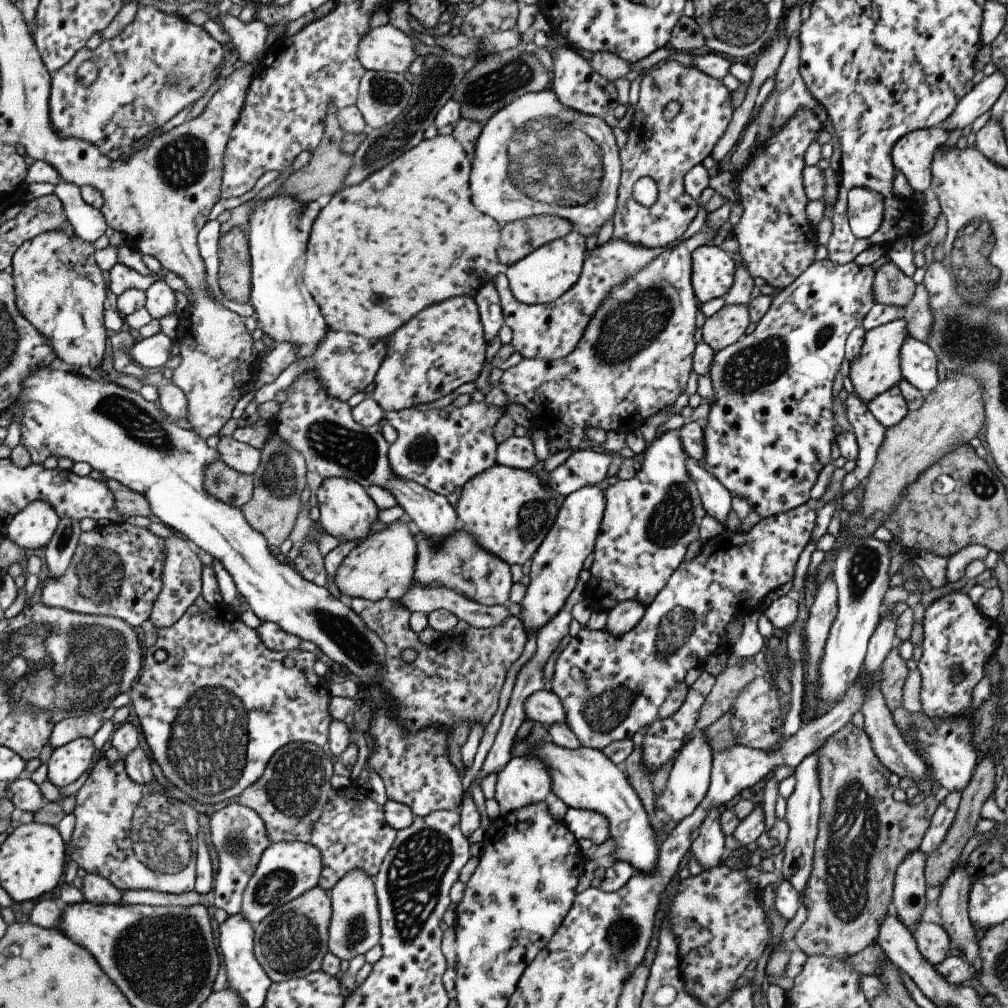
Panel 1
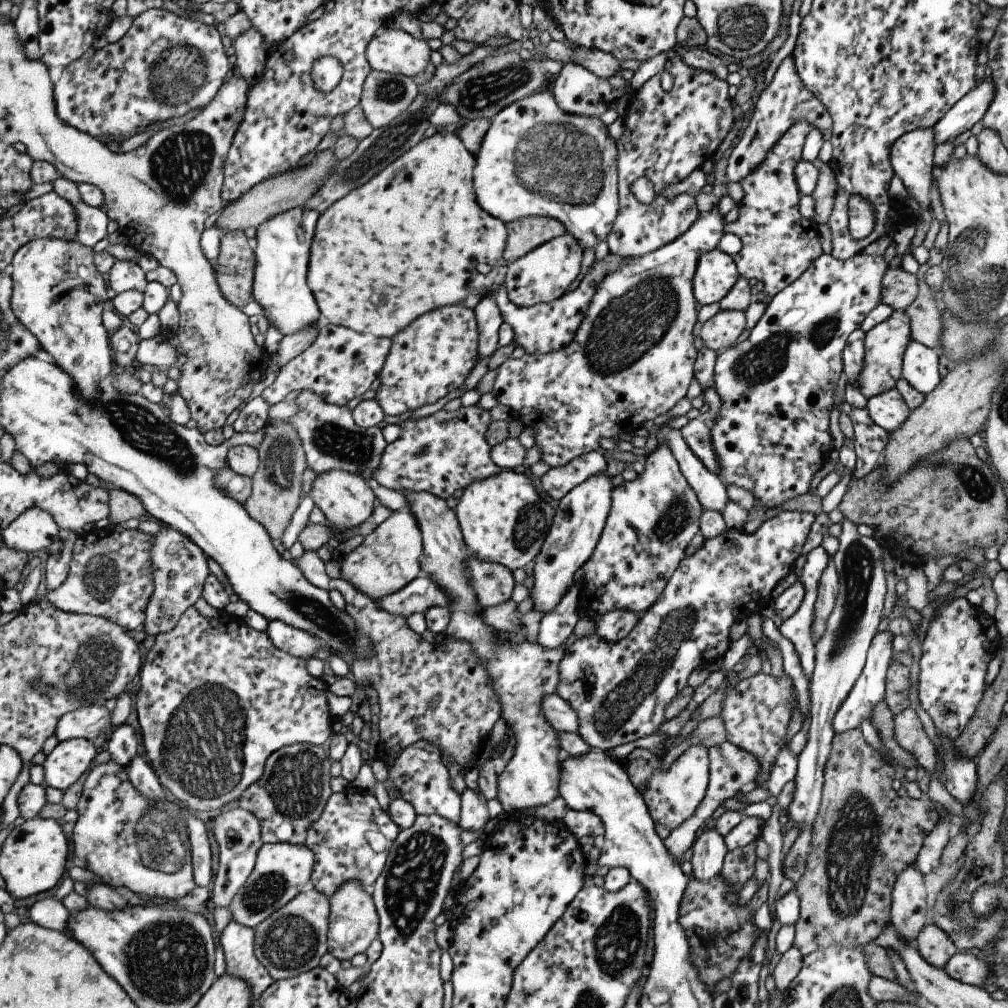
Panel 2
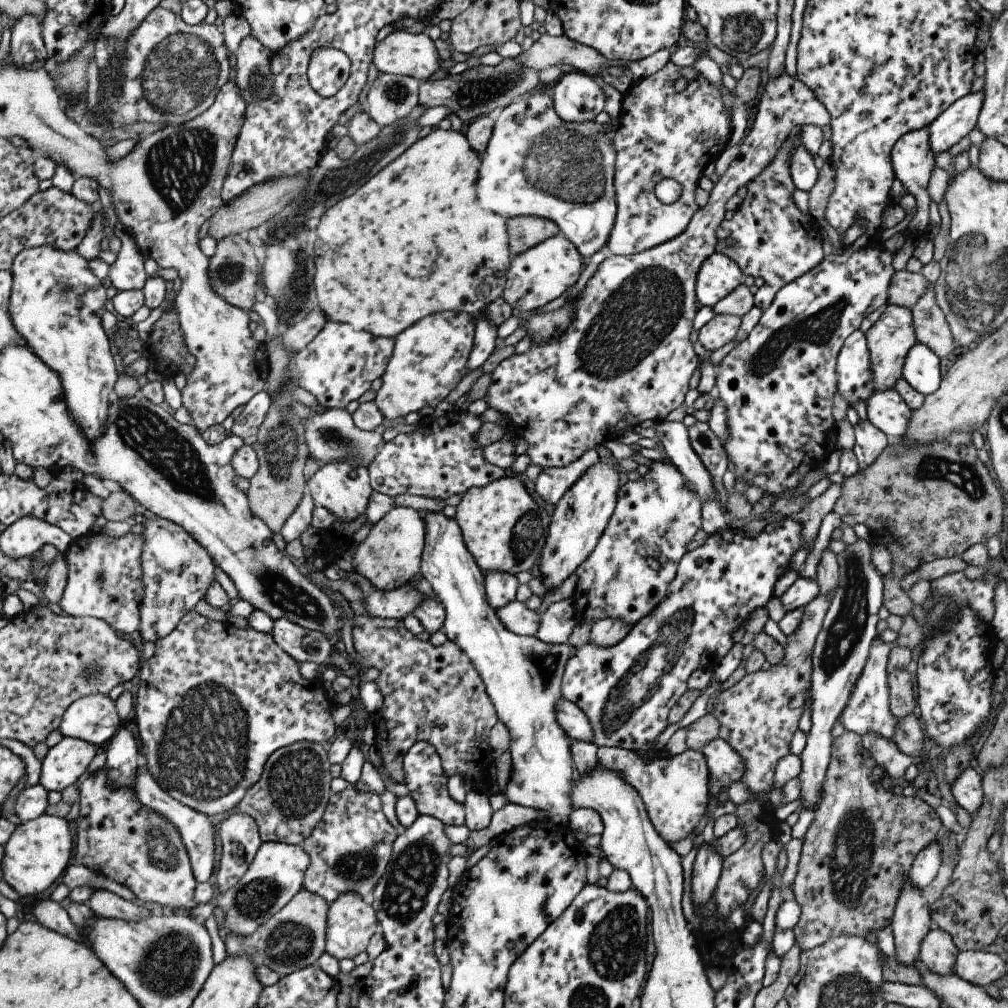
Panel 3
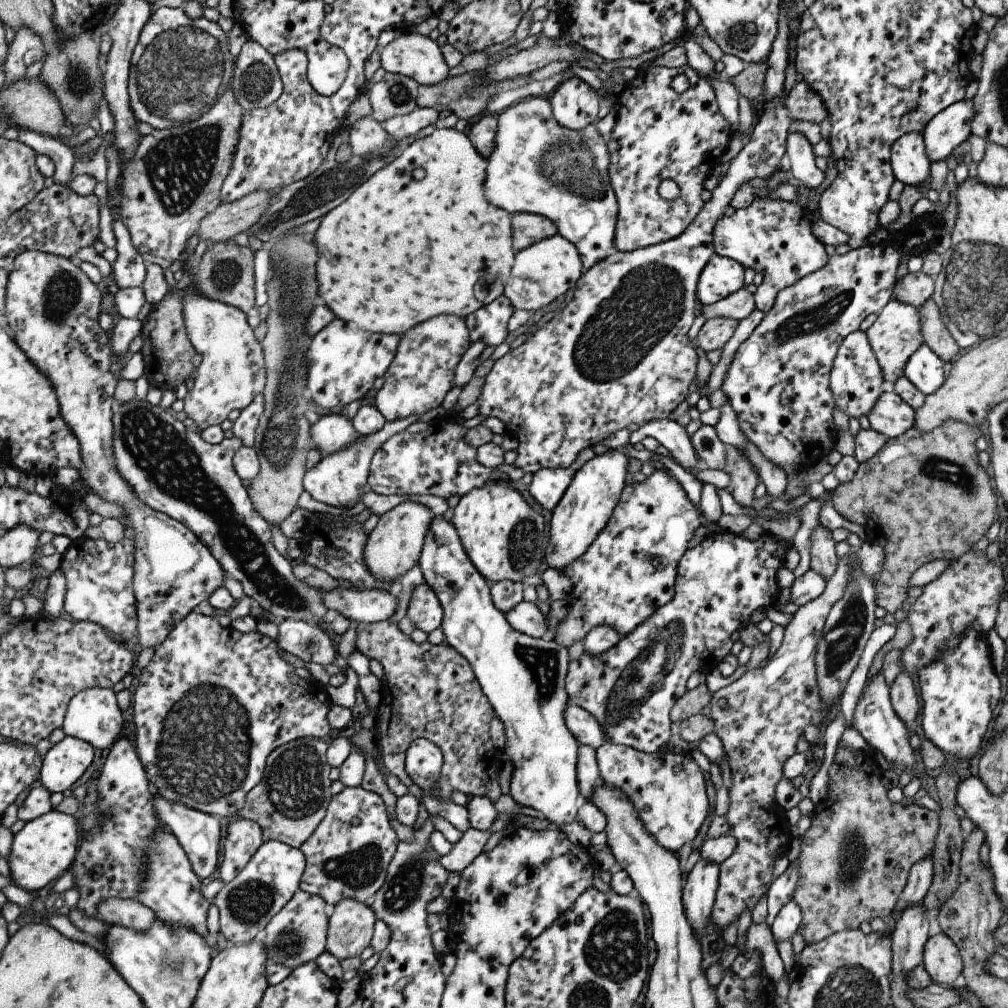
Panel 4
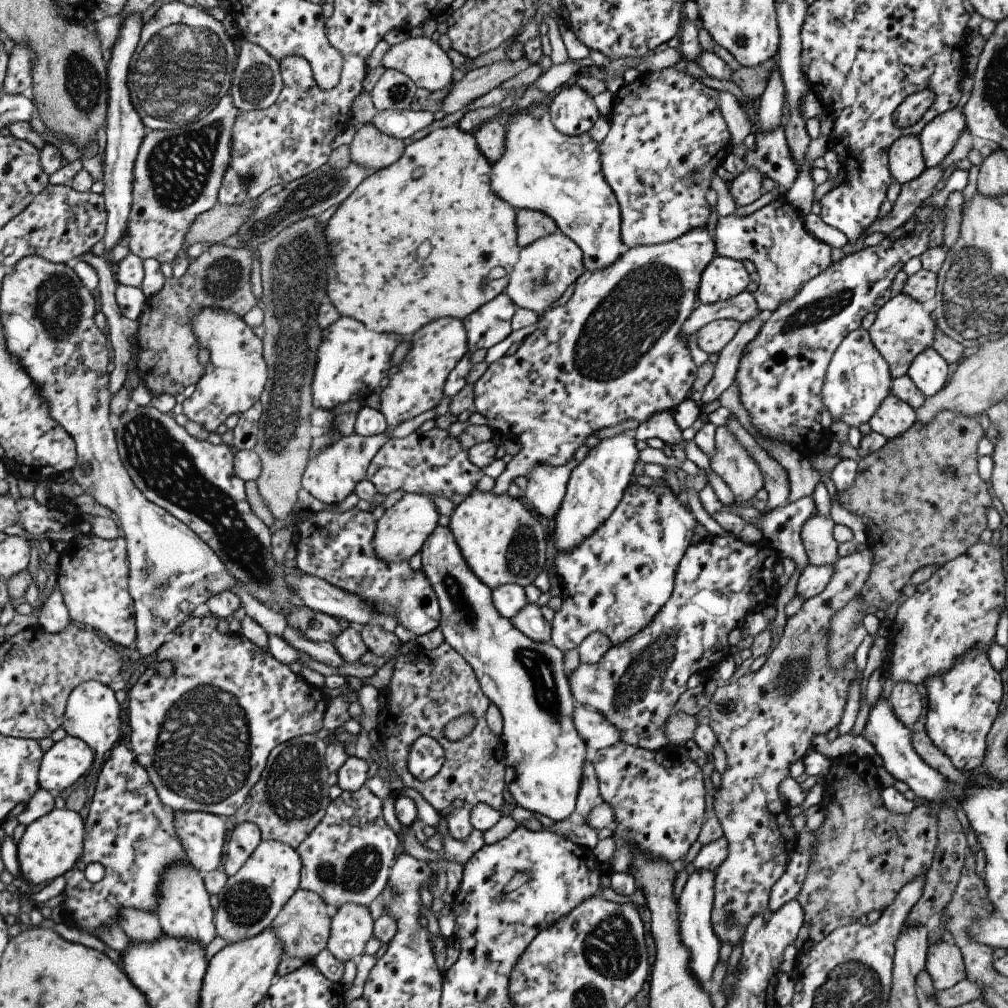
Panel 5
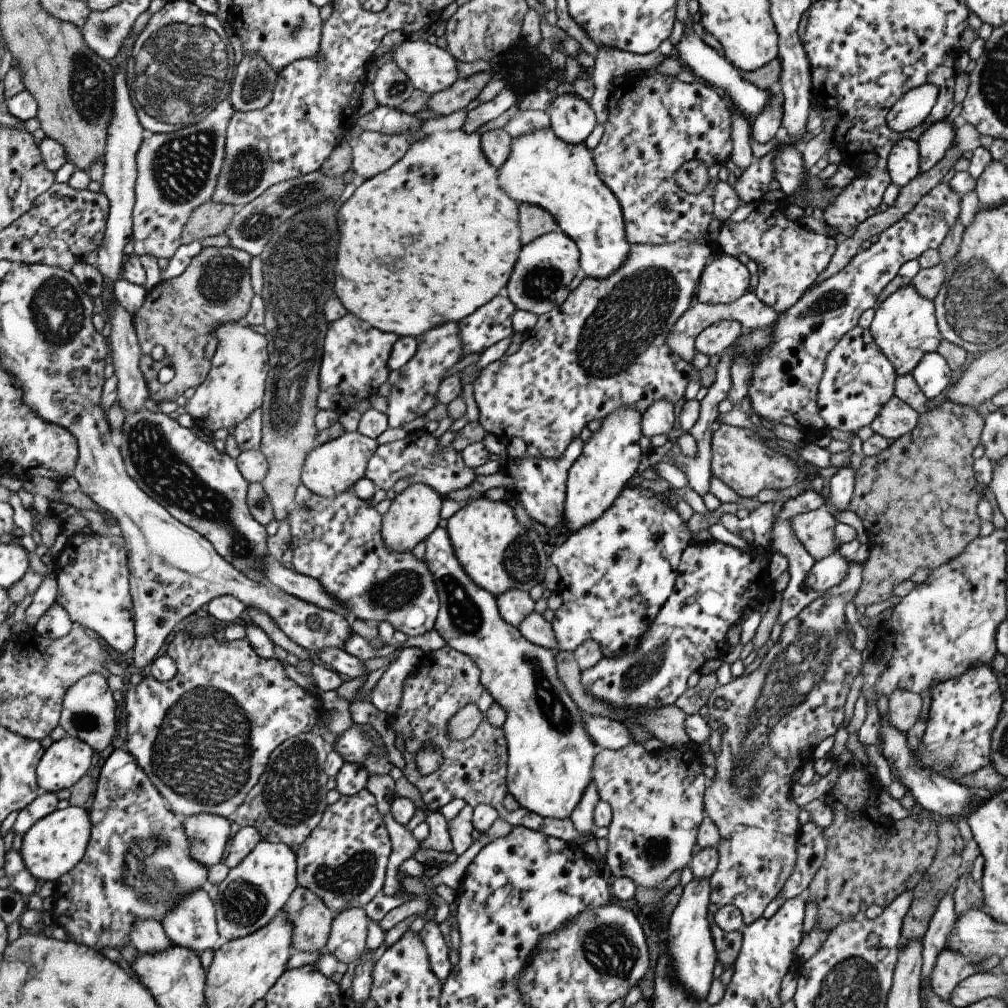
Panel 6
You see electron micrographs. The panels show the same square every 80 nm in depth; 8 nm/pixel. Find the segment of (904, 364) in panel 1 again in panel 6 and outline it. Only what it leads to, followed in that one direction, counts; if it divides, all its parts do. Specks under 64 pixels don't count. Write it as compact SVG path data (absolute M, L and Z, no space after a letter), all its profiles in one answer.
M936 351L925 354L910 374L927 400L937 398L945 388L949 388L951 370Z

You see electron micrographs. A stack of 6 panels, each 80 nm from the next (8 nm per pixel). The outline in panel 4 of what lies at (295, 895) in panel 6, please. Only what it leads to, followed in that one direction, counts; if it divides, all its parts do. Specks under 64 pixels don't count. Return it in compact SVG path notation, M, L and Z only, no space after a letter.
M298 889L292 898L269 920L263 932L263 946L267 963L283 964L285 968L302 966L324 952L328 918L325 916L325 903L319 896Z

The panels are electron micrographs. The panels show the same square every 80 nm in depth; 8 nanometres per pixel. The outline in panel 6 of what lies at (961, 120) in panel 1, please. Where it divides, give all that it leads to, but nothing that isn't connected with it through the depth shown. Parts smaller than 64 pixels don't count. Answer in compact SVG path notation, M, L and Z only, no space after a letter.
M946 120L931 124L919 138L917 138L919 156L919 174L927 172L943 158L945 150L951 146L956 132L953 125Z

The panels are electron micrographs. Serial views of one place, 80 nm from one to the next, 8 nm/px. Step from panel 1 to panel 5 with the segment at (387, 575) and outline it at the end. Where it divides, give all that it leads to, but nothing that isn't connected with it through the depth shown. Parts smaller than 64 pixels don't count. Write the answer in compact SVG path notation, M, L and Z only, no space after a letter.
M405 491L405 494L393 506L384 510L383 515L376 521L373 534L375 556L383 562L408 562L411 556L421 549L425 538L438 527L438 517L433 497Z

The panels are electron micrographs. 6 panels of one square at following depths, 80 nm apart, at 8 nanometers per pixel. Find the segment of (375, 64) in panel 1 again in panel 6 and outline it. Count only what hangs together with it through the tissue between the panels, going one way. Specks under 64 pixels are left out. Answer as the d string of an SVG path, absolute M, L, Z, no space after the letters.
M425 40L403 41L391 60L409 78L414 89L429 95L445 90L458 79L455 60Z

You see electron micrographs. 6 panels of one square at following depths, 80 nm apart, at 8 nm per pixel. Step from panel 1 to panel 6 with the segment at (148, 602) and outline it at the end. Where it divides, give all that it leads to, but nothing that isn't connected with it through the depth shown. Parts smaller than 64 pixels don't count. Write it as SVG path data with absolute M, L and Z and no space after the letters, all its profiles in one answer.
M80 532L62 541L64 545L53 560L56 603L62 606L71 623L96 632L120 655L133 649L134 611L123 538Z

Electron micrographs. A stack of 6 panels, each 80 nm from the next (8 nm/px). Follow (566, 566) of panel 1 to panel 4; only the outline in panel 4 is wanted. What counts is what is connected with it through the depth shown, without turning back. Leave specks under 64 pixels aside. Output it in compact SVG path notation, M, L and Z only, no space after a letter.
M608 448L607 452L599 456L594 455L573 474L571 483L551 511L549 538L544 547L544 563L548 568L562 574L565 566L579 558L607 524L620 498L621 490L625 487L628 459L629 457L617 448Z

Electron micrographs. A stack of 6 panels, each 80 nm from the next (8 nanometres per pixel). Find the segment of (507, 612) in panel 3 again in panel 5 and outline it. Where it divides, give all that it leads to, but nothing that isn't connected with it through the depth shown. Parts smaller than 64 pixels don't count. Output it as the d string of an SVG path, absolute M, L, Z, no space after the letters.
M525 604L509 622L533 642L548 643L550 640L549 623L545 621L540 608L535 604Z

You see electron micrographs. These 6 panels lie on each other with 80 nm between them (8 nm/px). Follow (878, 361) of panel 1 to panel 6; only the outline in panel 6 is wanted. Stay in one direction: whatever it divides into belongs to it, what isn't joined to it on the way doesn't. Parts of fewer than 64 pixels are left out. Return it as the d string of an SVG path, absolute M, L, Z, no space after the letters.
M909 278L903 279L903 284L877 306L868 329L873 343L889 360L897 375L911 373L919 360L925 354L935 352L941 342L933 302L919 296L909 281Z

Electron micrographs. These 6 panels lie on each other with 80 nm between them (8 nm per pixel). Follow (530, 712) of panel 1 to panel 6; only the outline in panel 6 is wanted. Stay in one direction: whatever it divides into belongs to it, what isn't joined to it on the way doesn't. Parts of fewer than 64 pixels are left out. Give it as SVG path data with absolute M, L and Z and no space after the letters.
M583 713L583 726L585 726L585 732L589 734L591 742L595 742L595 746L599 746L599 748L619 750L627 744L635 744L627 726L623 726L615 720Z

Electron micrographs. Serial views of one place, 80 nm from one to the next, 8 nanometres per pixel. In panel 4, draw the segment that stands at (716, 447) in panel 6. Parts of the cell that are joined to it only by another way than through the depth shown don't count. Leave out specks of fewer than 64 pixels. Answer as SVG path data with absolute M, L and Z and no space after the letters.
M726 445L725 466L721 471L729 476L729 484L724 489L729 492L730 497L741 506L751 507L754 488L759 483L759 478L743 452Z

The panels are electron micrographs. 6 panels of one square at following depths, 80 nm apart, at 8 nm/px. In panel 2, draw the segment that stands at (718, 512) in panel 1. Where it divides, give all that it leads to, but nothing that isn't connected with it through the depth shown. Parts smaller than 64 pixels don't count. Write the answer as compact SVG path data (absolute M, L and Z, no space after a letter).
M669 428L663 434L664 443L669 446L685 482L693 490L702 509L721 512L728 500L723 482L695 458L695 454L683 442L680 429Z

